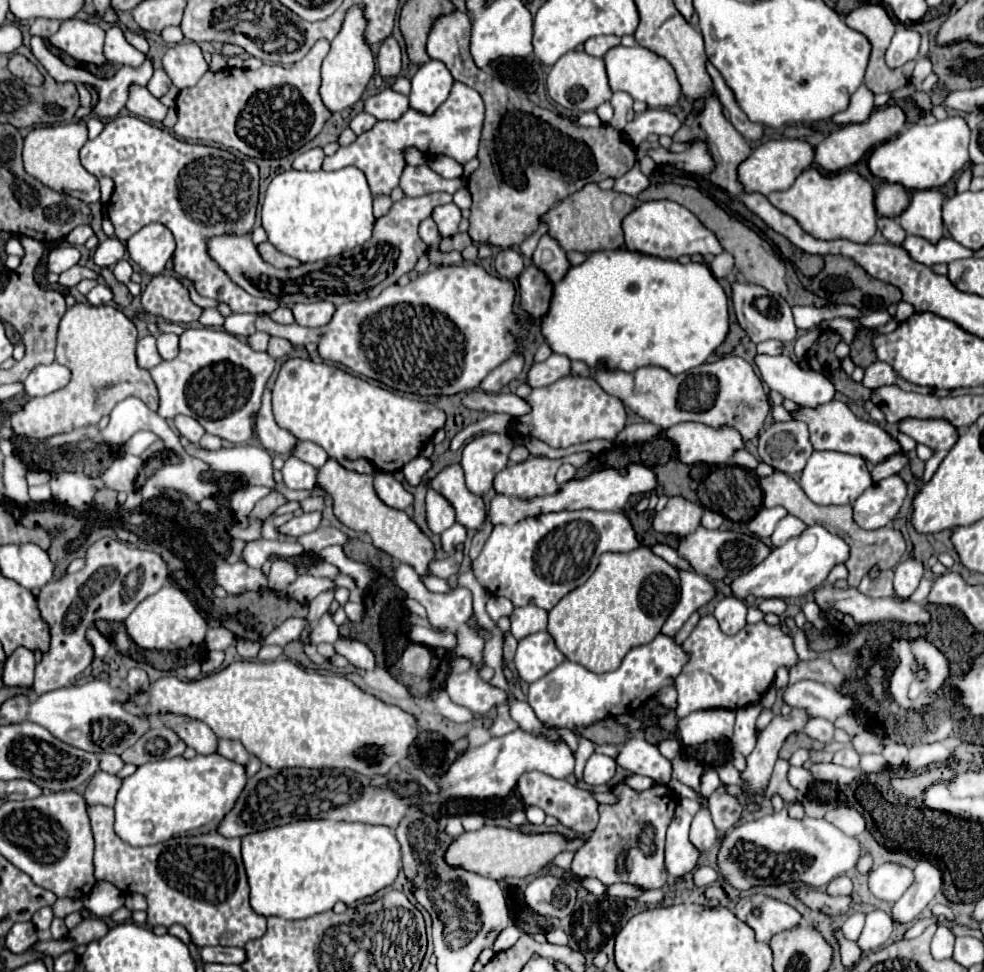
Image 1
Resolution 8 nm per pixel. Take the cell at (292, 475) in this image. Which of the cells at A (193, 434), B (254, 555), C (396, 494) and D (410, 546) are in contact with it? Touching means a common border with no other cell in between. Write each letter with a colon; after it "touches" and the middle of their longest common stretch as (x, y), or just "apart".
A: apart
B: apart
C: apart
D: touches (315, 479)

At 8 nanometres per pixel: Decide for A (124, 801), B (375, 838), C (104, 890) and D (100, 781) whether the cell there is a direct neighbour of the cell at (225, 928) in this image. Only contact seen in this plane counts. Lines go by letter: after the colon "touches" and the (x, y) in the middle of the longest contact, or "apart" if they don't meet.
A: touches (153, 843)
B: touches (248, 882)
C: touches (113, 885)
D: touches (100, 804)

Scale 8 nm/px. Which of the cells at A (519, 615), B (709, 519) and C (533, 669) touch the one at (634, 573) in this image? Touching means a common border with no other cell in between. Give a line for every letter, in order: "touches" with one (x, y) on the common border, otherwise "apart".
A: touches (547, 620)
B: apart
C: touches (556, 644)

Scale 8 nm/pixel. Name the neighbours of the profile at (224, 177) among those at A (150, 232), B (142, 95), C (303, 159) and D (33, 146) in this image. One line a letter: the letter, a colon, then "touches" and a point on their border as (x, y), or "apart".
A: touches (162, 225)
B: touches (145, 119)
C: apart
D: touches (81, 161)

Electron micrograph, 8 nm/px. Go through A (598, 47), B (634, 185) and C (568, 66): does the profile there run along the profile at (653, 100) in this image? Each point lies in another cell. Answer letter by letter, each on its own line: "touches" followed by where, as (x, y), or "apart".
A: touches (609, 49)
B: apart
C: touches (606, 76)

